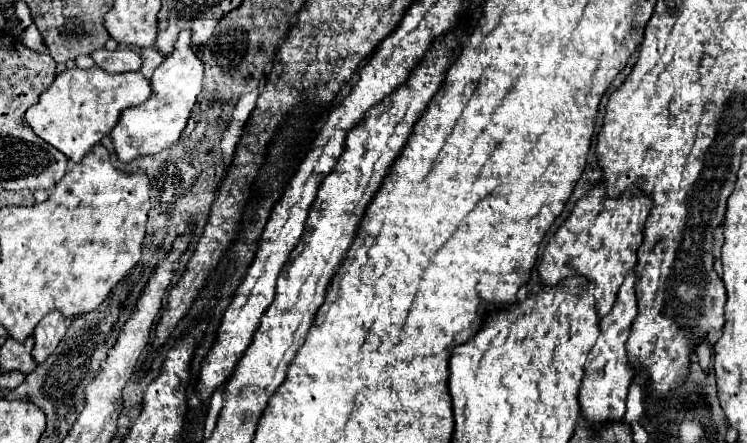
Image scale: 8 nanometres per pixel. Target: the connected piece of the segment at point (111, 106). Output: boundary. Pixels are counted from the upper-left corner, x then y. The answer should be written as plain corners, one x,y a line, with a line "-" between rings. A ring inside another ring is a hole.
98,66
88,70
68,68
42,92
40,102
26,110
26,122
42,140
58,148
72,162
80,162
92,146
112,132
122,110
144,104
150,92
150,82
140,72
106,74

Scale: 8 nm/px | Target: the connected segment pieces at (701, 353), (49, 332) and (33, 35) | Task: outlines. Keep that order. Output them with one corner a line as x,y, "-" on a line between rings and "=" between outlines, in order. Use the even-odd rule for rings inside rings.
704,340
697,348
696,354
698,357
699,365
704,369
706,372
709,371
709,364
713,360
713,354
711,351
710,344
707,340
=
54,312
48,314
44,320
40,320
34,330
34,342
36,342
32,350
34,362
42,364
60,344
64,334
66,334
66,318
62,318
62,314
=
34,24
22,32
22,44
34,52
44,52
44,40

